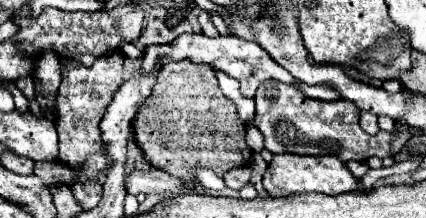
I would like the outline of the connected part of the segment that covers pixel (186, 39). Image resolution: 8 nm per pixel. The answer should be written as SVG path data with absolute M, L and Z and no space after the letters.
M182 34L178 40L174 40L172 44L164 44L164 46L150 46L144 54L144 60L142 60L142 72L144 74L150 74L154 68L166 64L166 58L168 60L192 60L192 62L202 62L202 64L210 64L214 68L220 68L224 72L228 72L232 78L236 78L240 82L240 92L244 98L254 98L254 92L256 88L274 78L274 80L280 80L284 84L292 84L292 86L298 86L308 98L316 98L316 100L326 100L326 102L334 102L334 100L342 100L340 94L330 88L328 84L320 84L320 86L308 86L300 80L296 80L288 70L284 70L280 64L276 64L270 54L260 46L260 44L254 44L254 42L246 42L242 38L236 38L236 36L216 36L216 38L208 38L206 34Z

